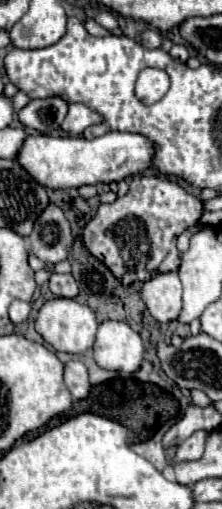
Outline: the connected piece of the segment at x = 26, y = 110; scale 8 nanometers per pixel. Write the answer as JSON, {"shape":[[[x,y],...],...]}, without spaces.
{"shape":[[[46,98],[46,100],[30,100],[20,112],[18,120],[26,128],[34,128],[42,134],[54,134],[60,130],[60,124],[68,112],[68,104],[60,98]]]}

